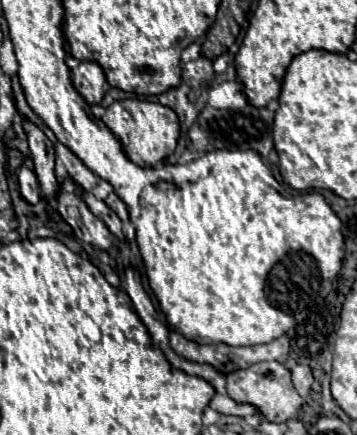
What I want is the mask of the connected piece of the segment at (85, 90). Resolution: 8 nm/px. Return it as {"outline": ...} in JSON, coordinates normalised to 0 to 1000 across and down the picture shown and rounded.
{"outline":[[[227,140],[199,163],[204,200],[221,209],[221,218],[255,241],[277,237],[294,214],[294,172],[289,159],[261,140]]]}

